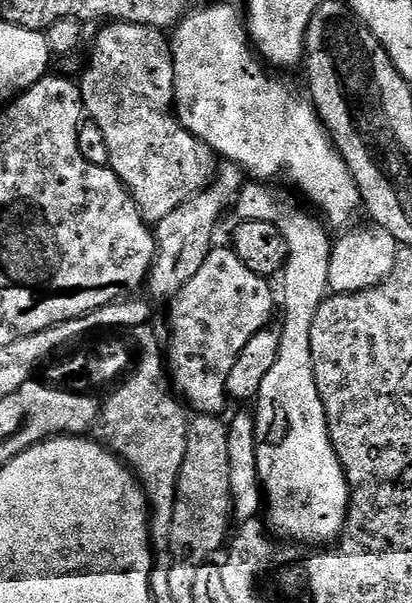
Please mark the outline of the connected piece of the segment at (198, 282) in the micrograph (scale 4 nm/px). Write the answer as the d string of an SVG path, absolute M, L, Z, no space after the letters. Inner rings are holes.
M214 248L194 280L167 303L172 335L168 342L166 338L166 370L175 393L196 414L225 413L228 377L234 360L238 360L253 336L273 325L272 313L277 313L278 298L272 295L272 285L269 279L250 272L231 248Z

